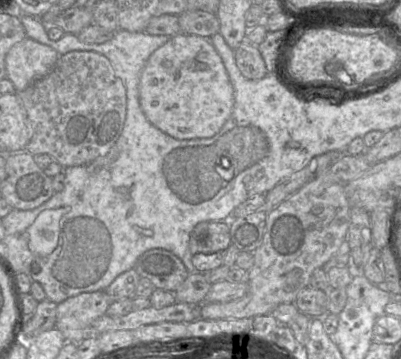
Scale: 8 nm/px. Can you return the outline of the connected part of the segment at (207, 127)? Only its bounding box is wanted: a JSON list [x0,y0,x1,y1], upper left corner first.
[139,33,234,140]

